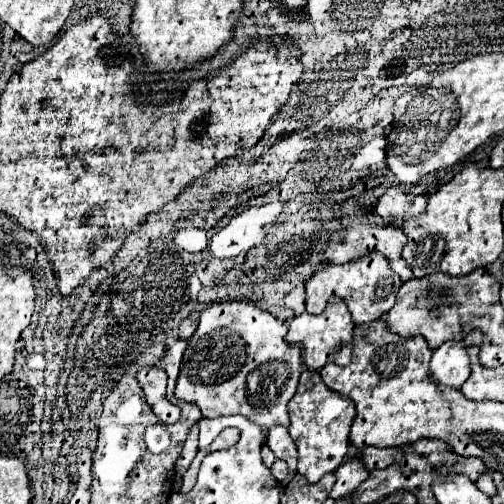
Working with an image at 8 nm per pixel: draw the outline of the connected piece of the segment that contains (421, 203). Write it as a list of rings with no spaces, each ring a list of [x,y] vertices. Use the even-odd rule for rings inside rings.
[[[396,186],[388,188],[376,206],[376,214],[382,216],[386,224],[394,226],[402,226],[406,218],[414,218],[424,212],[426,212],[426,196],[406,194]]]

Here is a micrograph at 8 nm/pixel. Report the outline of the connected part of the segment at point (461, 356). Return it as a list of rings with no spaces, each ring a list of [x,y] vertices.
[[[444,342],[436,348],[430,360],[430,374],[440,384],[460,388],[470,376],[470,358],[464,342]]]

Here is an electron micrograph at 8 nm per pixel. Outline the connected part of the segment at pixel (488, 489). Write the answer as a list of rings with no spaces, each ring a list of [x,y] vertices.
[[[490,474],[480,476],[480,480],[476,482],[476,486],[478,486],[486,496],[490,496],[490,498],[496,494],[496,486],[494,486],[494,482],[492,482],[492,476],[490,476]]]

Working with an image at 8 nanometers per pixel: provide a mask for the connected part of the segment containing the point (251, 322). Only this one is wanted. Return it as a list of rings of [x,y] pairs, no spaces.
[[[250,302],[210,304],[200,312],[198,328],[188,340],[174,396],[178,400],[196,404],[204,416],[244,414],[248,420],[256,422],[264,432],[270,428],[270,424],[288,426],[286,404],[294,396],[298,378],[302,374],[302,350],[284,340],[286,332],[288,326],[284,322],[276,320],[270,312],[264,312]]]

